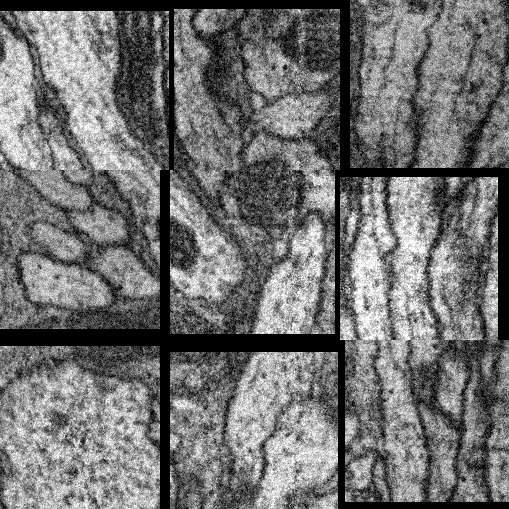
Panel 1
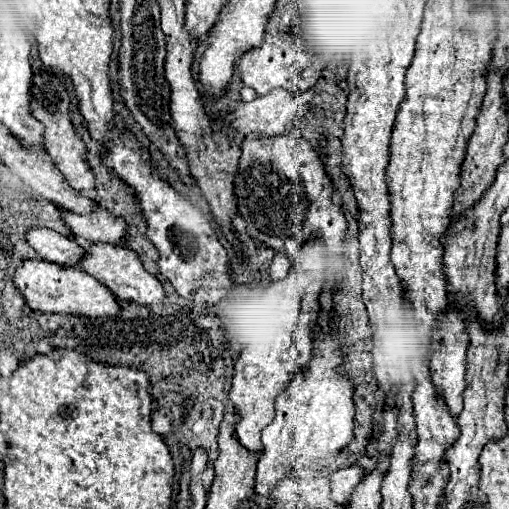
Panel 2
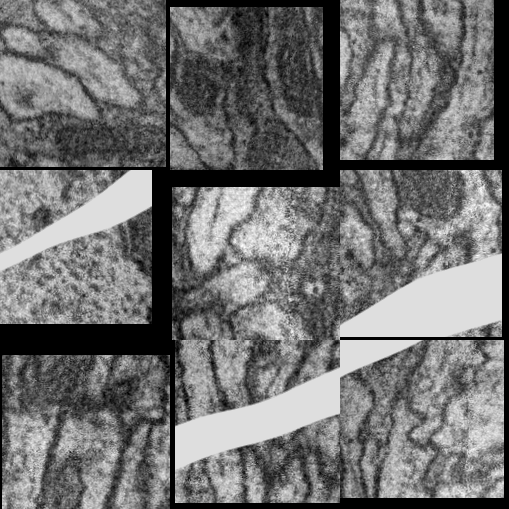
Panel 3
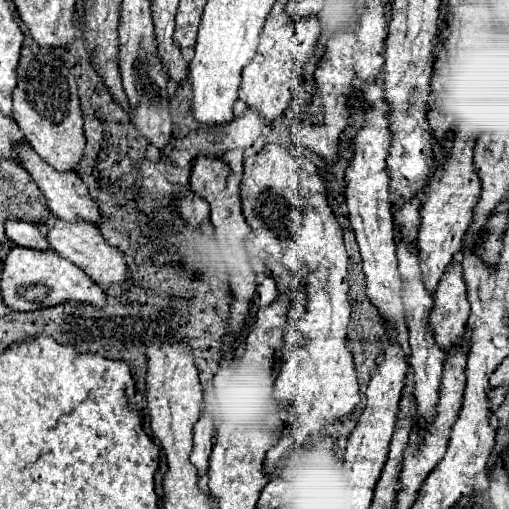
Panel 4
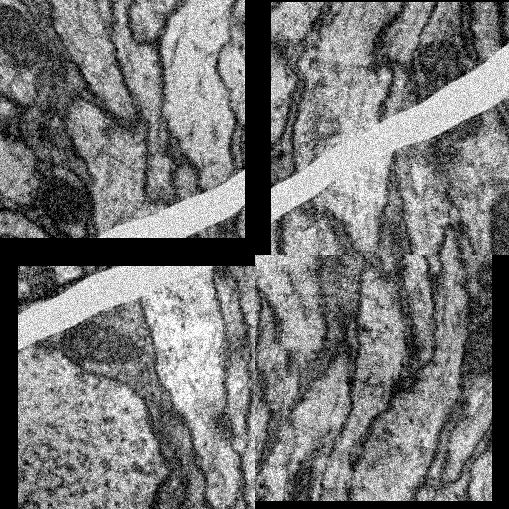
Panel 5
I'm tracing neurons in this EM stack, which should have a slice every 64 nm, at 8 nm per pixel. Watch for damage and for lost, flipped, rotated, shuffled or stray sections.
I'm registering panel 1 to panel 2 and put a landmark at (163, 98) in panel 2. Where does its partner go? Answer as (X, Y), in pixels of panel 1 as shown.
(162, 109)

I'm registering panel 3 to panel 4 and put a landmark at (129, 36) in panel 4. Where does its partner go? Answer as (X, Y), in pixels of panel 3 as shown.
(278, 33)

